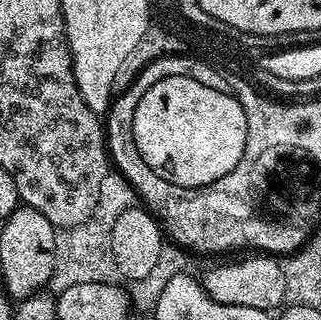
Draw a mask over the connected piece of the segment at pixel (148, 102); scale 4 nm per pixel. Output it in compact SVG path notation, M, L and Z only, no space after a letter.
M171 76L147 88L143 100L139 100L139 108L135 108L133 131L139 156L155 176L163 176L163 180L176 186L209 186L239 164L239 156L243 156L247 144L247 116L239 100L224 89L207 88L207 84L199 84L197 78Z

